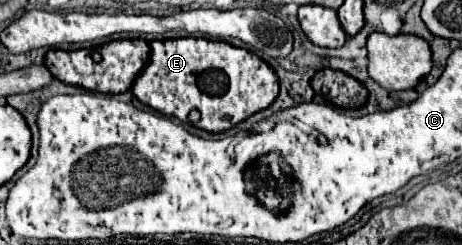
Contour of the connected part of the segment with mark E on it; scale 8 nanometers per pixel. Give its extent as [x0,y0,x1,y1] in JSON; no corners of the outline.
[131,38,279,132]

